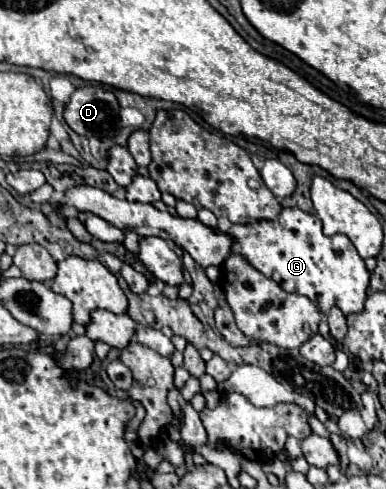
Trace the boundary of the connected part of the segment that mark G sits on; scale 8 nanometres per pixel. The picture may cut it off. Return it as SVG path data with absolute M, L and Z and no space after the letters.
M282 209L278 221L258 221L254 225L232 225L228 233L236 239L232 253L246 257L262 275L274 279L282 289L296 291L312 299L326 315L334 305L344 315L364 307L370 271L346 235L326 237L316 215L300 209Z

